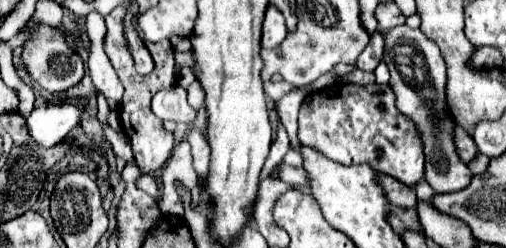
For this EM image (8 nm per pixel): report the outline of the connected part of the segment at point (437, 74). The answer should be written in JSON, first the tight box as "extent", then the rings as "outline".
{"extent":[384,25,472,193],"outline":[[[400,25],[384,35],[384,61],[390,69],[390,85],[396,93],[398,109],[416,121],[420,127],[420,135],[424,139],[424,153],[426,153],[426,175],[424,179],[436,193],[454,193],[468,185],[472,179],[470,169],[456,157],[452,147],[452,119],[444,107],[444,81],[446,81],[446,65],[440,55],[440,49],[432,45],[424,37],[420,29],[410,29]]]}

